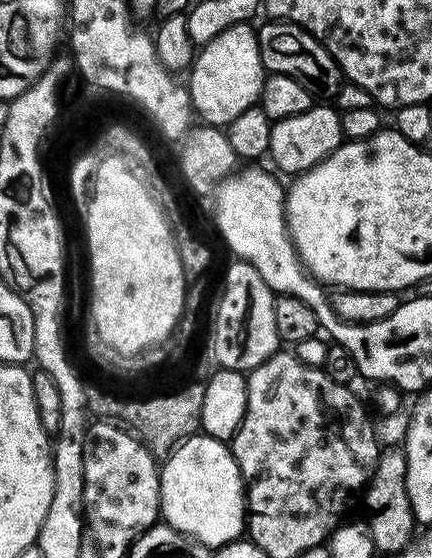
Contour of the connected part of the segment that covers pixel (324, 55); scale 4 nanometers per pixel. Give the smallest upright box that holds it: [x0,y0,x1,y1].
[256,20,344,99]

